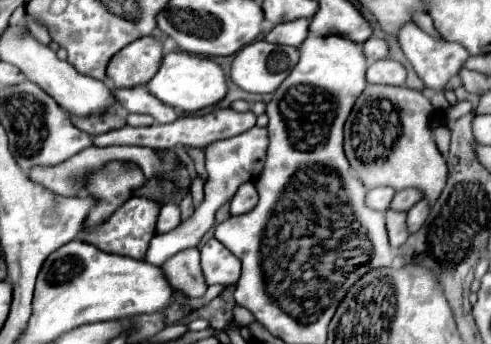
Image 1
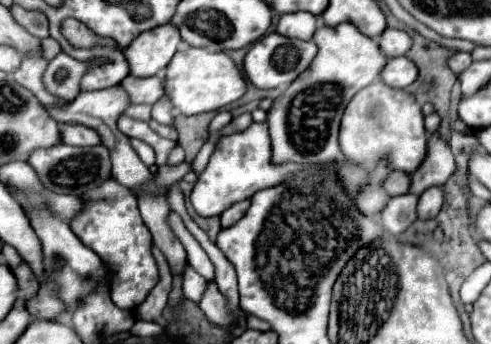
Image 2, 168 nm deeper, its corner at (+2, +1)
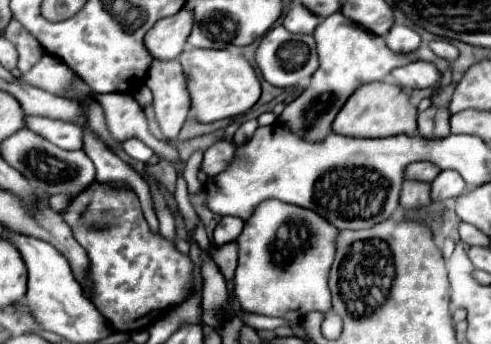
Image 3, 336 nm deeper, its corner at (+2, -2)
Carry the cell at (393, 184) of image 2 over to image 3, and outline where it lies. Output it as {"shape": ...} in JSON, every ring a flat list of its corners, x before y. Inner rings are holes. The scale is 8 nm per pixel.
{"shape":[[413,162,407,166,405,176,407,178,419,178,423,182,433,182,439,172,441,172,441,168,435,166,433,162]]}

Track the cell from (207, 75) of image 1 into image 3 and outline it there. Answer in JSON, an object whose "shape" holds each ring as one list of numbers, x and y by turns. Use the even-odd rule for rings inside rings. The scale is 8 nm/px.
{"shape":[[193,48,181,52,179,62,187,76,193,116,199,122,215,122,245,114,261,96,259,78,243,54,231,54,229,50]]}

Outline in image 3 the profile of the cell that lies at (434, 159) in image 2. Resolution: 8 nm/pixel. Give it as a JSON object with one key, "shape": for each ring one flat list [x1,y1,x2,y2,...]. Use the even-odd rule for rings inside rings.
{"shape":[[431,106,419,114,419,134,427,138,443,138,449,136,449,108]]}

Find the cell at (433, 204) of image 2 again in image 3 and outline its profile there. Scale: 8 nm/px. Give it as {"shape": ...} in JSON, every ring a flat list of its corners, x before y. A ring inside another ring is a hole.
{"shape":[[443,170,433,182,433,200,445,200,445,198,457,198,467,182,461,178,461,174,457,170]]}

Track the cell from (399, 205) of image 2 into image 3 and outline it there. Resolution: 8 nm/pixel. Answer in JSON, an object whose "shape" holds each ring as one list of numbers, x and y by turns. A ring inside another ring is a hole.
{"shape":[[417,180,403,182,403,192,401,192,403,208,427,206,429,202,431,202,431,184,429,182,417,182]]}

